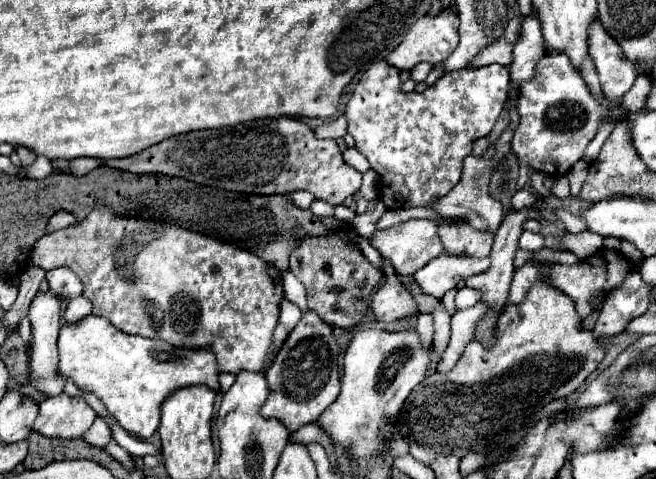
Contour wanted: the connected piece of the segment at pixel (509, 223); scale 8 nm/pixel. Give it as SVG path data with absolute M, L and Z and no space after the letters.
M524 208L524 210L520 210L520 212L508 212L508 214L504 216L504 220L502 220L502 224L500 224L500 228L498 228L498 232L496 232L492 252L489 254L491 262L490 268L488 268L486 272L476 274L476 276L470 276L470 278L466 280L466 286L478 290L478 292L482 294L482 300L484 300L486 304L490 304L485 316L478 322L476 332L474 332L474 338L476 338L478 342L482 342L484 346L492 344L494 334L496 334L496 322L498 322L498 318L506 305L508 284L512 282L512 276L514 276L514 254L516 254L516 250L518 250L518 238L520 238L520 234L522 234L522 222L524 222L526 218L536 218L536 220L540 220L542 214L540 214L540 210Z

